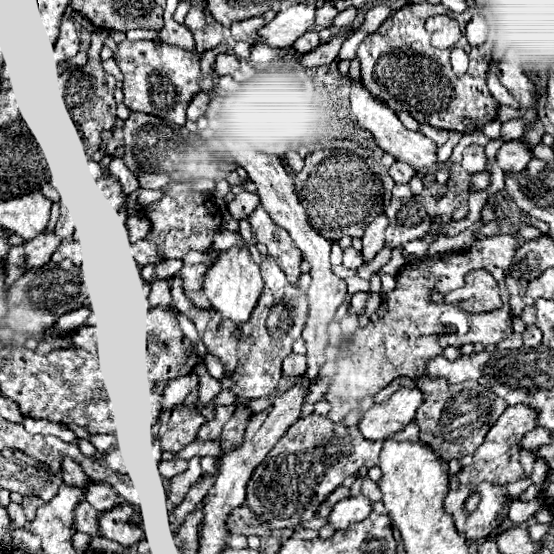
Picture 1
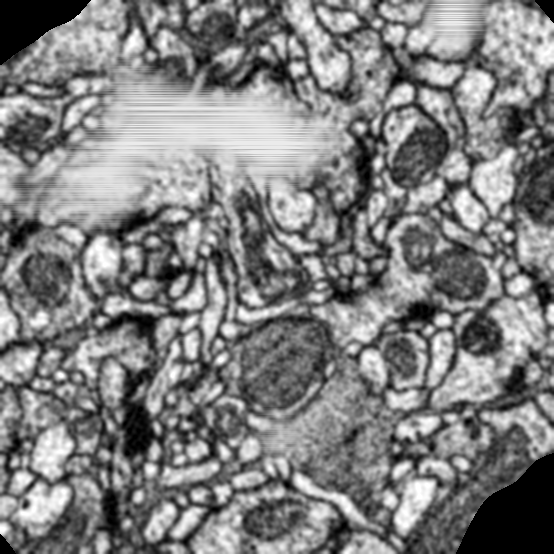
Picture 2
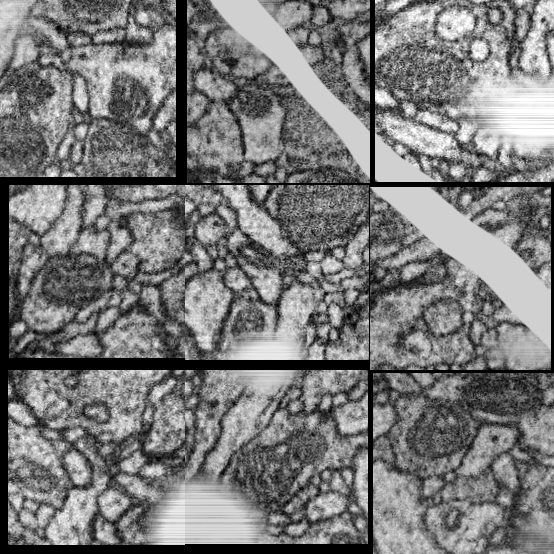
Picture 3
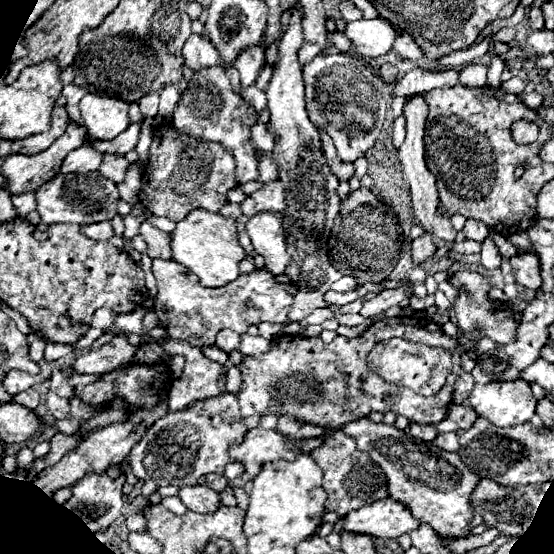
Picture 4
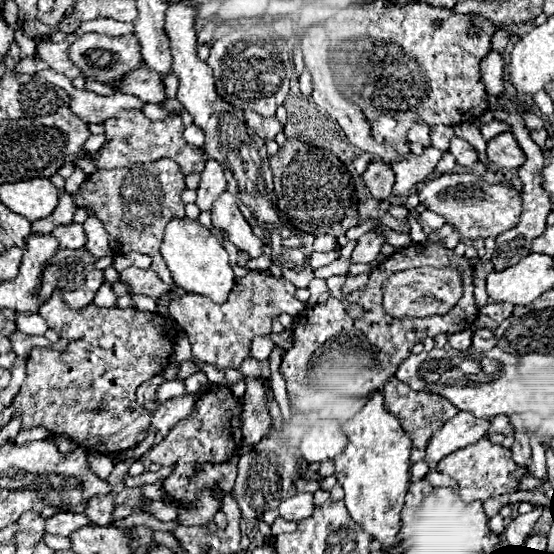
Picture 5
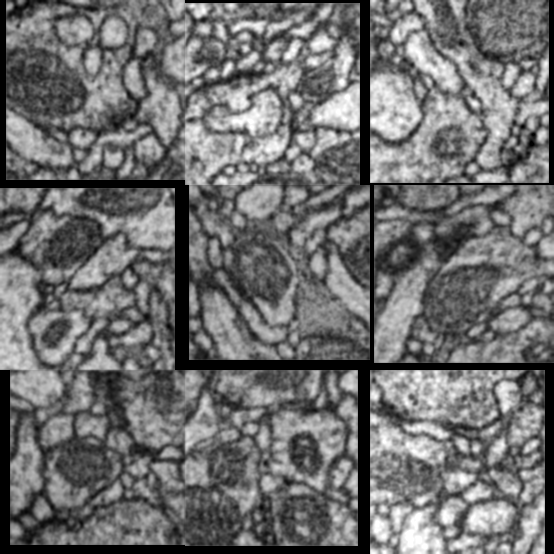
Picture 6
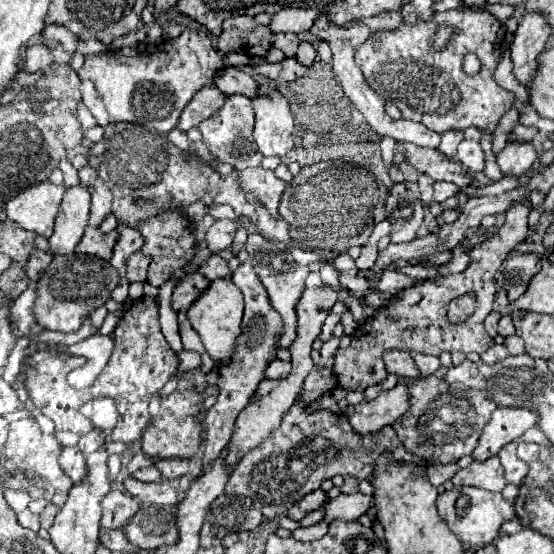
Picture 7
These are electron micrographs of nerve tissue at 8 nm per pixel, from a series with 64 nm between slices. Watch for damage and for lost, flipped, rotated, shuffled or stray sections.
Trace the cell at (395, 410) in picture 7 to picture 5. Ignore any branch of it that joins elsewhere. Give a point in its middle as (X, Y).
(326, 440)

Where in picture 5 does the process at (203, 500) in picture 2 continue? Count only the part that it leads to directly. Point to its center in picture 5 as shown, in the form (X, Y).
(466, 156)

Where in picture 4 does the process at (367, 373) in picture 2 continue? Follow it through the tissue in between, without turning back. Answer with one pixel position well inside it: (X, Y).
(349, 99)

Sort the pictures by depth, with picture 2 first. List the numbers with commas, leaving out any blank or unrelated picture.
2, 7, 3, 1, 6, 4, 5

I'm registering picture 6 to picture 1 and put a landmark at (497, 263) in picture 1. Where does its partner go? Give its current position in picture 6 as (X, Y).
(286, 90)

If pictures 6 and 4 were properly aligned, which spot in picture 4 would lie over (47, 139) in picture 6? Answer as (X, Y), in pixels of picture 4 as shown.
(446, 213)

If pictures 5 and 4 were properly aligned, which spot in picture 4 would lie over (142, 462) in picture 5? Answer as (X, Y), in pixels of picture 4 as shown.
(65, 362)

